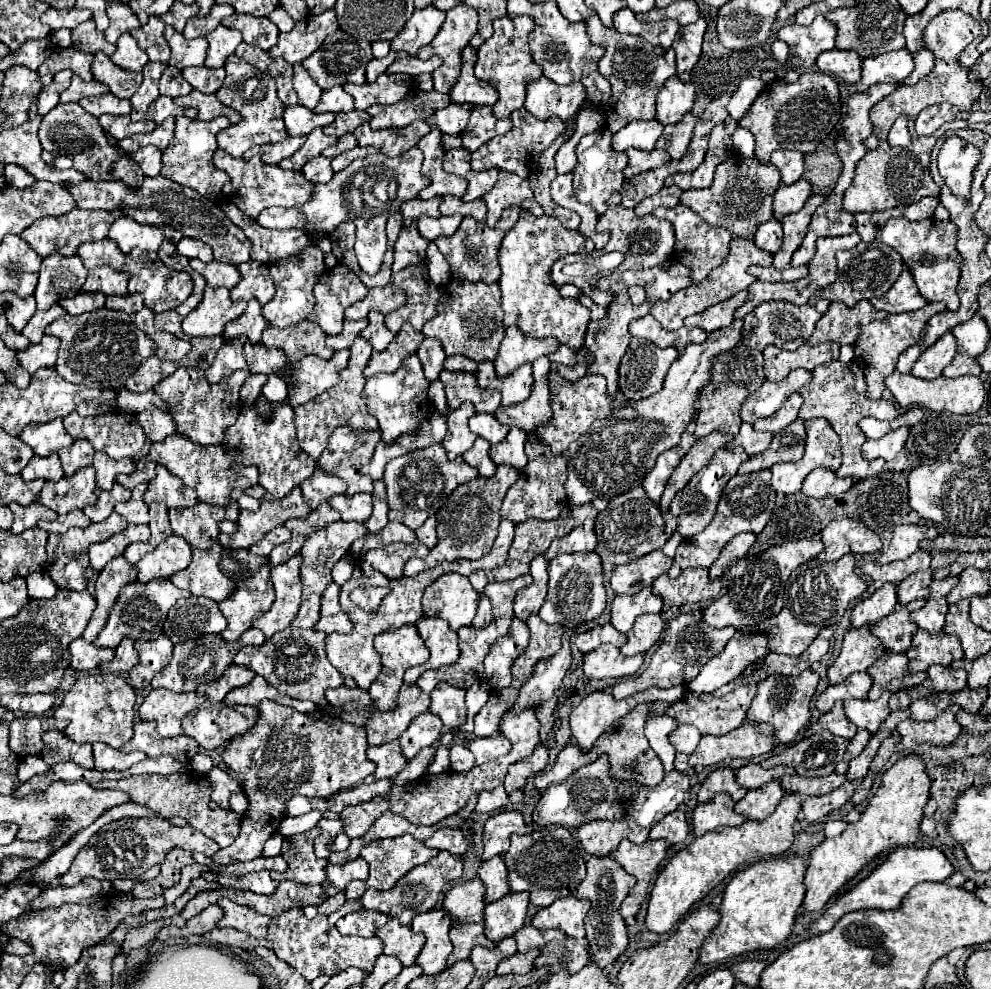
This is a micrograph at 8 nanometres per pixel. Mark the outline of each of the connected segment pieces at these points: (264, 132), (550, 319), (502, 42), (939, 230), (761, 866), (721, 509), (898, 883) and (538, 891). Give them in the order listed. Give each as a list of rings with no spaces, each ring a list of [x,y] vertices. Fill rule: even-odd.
[[[231,55],[225,61],[225,71],[227,71],[227,77],[215,95],[221,103],[239,111],[239,115],[243,119],[237,125],[229,125],[227,129],[217,133],[219,147],[233,157],[241,157],[253,145],[277,143],[277,141],[283,141],[285,137],[289,137],[289,133],[285,133],[285,125],[283,125],[285,105],[277,97],[277,87],[275,87],[273,77],[269,73],[263,73],[257,67],[249,65],[247,61],[239,59],[237,55]]]
[[[521,211],[517,225],[503,237],[499,249],[499,265],[503,273],[499,287],[505,327],[517,325],[529,337],[555,337],[563,345],[581,349],[589,323],[589,309],[577,299],[563,299],[547,273],[557,259],[569,253],[587,253],[587,247],[593,251],[593,241],[585,239],[579,231],[565,229],[555,217],[533,217],[527,211]]]
[[[505,15],[493,23],[493,37],[479,47],[479,61],[475,65],[475,75],[491,83],[499,91],[499,101],[493,105],[493,115],[497,119],[505,119],[515,109],[521,109],[527,85],[541,77],[541,69],[533,63],[527,47],[527,35],[531,33],[531,29],[533,29],[533,19]]]
[[[893,217],[877,233],[877,241],[893,247],[901,257],[905,267],[911,271],[919,293],[927,301],[943,301],[949,311],[959,309],[957,283],[961,277],[961,255],[957,253],[957,225],[951,221],[937,221],[935,217],[925,221],[909,221],[905,217]]]
[[[789,855],[787,859],[775,857],[737,871],[725,887],[725,895],[719,907],[721,921],[705,939],[699,963],[715,963],[747,951],[771,949],[783,943],[793,929],[795,917],[805,897],[805,871],[807,867],[801,855]]]
[[[757,471],[751,475],[735,475],[723,489],[721,501],[717,505],[717,513],[709,527],[699,533],[697,537],[683,539],[683,543],[677,549],[677,555],[673,559],[673,565],[669,569],[669,577],[675,579],[681,575],[683,569],[687,567],[711,567],[713,561],[719,557],[721,549],[739,533],[751,531],[751,533],[761,533],[771,517],[771,511],[775,507],[775,491],[771,487],[771,471]]]
[[[899,847],[895,851],[891,851],[883,863],[879,863],[869,877],[865,877],[863,881],[859,881],[855,887],[851,887],[849,891],[845,891],[819,919],[809,923],[809,931],[813,935],[825,933],[829,931],[841,915],[851,913],[851,911],[859,911],[859,909],[899,909],[903,897],[921,881],[945,881],[949,875],[953,873],[953,867],[949,863],[949,859],[935,847],[929,849],[915,849],[915,847]]]
[[[543,827],[529,835],[511,835],[511,847],[503,855],[509,871],[511,891],[529,891],[535,907],[547,907],[555,899],[573,895],[579,881],[585,879],[585,859],[577,837],[567,827]]]

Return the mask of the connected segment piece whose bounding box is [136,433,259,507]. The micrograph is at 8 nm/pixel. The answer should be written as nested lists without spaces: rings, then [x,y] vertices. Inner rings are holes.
[[[171,435],[161,443],[153,443],[149,453],[145,457],[141,457],[136,464],[137,470],[142,470],[143,465],[147,461],[159,463],[165,469],[169,469],[175,477],[179,477],[187,487],[197,491],[199,501],[209,503],[209,505],[219,505],[225,507],[231,501],[231,491],[237,487],[251,487],[257,485],[257,467],[245,467],[235,463],[229,453],[219,447],[219,445],[199,445],[189,441],[189,437],[185,435]]]

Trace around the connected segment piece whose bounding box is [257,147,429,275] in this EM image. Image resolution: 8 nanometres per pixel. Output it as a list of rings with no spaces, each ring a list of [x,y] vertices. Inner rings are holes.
[[[419,147],[409,149],[403,157],[385,157],[383,153],[369,155],[365,159],[357,159],[347,165],[343,171],[335,173],[333,179],[325,185],[317,183],[313,189],[311,199],[305,205],[297,205],[293,209],[265,209],[257,223],[267,229],[301,229],[307,235],[331,235],[337,225],[345,221],[353,221],[357,225],[357,241],[355,253],[359,265],[365,273],[375,275],[381,267],[383,255],[387,251],[387,237],[385,237],[385,223],[387,219],[399,211],[403,201],[415,199],[421,189],[429,185],[429,179],[421,175],[423,153]]]

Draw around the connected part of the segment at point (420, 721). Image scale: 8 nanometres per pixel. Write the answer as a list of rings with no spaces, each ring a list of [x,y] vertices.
[[[425,711],[419,717],[415,717],[413,723],[405,729],[403,737],[399,739],[405,757],[413,759],[423,747],[435,745],[439,741],[441,733],[443,733],[443,723],[431,711]]]

